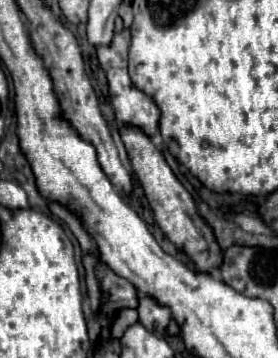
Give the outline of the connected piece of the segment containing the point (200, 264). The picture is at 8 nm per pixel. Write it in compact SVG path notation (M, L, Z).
M120 124L120 138L122 138L126 154L130 158L132 172L140 180L144 194L146 194L152 210L154 210L156 222L164 230L164 234L194 260L194 266L198 272L206 272L212 266L220 266L222 254L220 254L220 246L214 240L212 230L208 228L208 224L202 218L198 218L192 196L178 182L178 178L174 176L174 172L166 164L160 150L152 144L152 140L140 128L136 128L132 124Z

